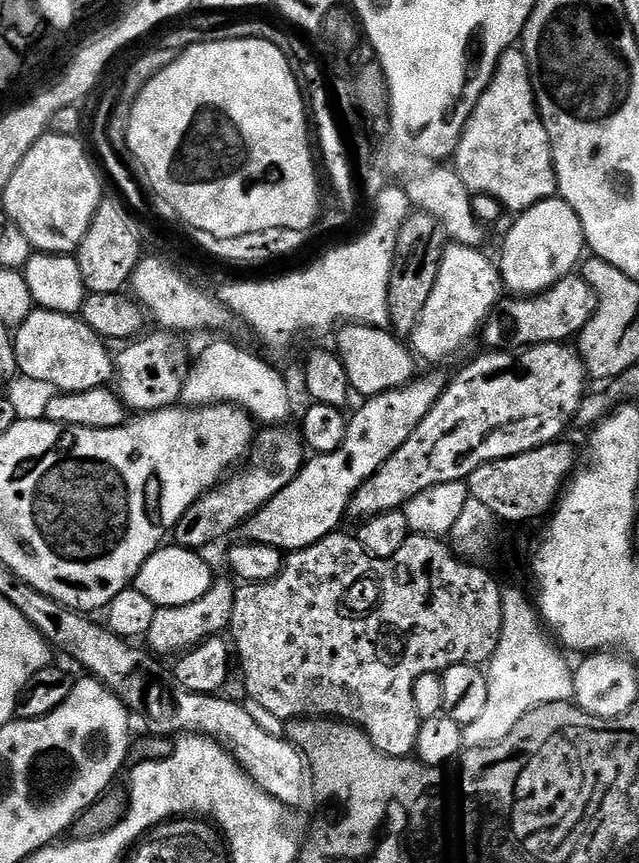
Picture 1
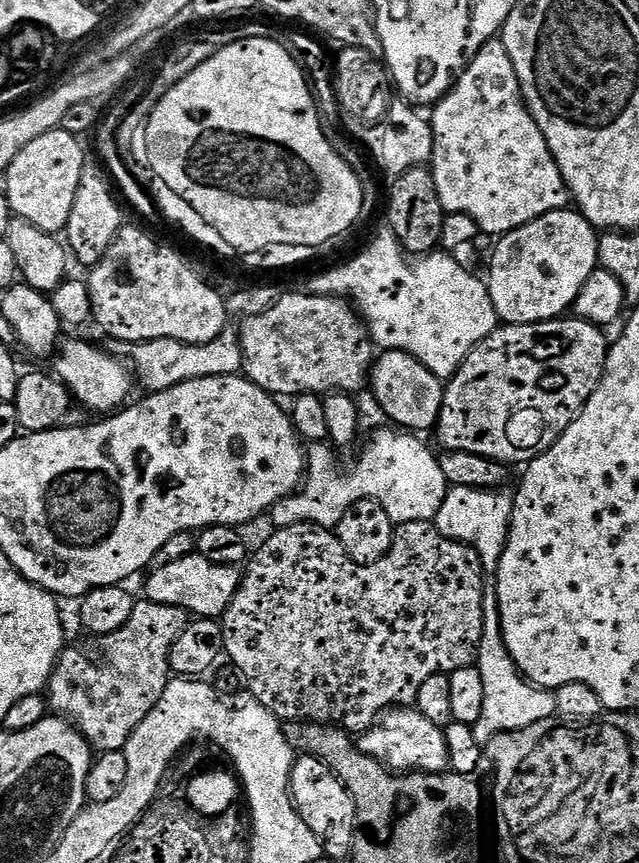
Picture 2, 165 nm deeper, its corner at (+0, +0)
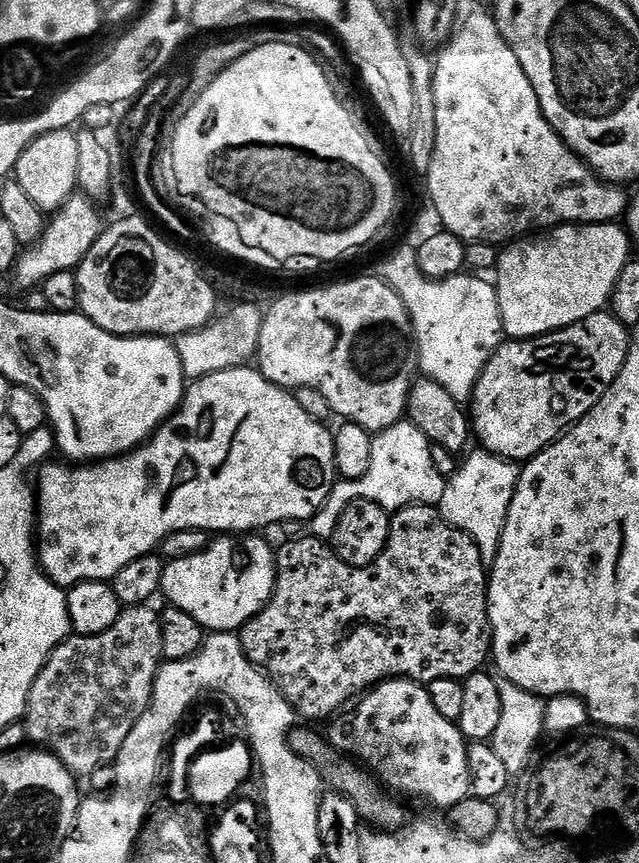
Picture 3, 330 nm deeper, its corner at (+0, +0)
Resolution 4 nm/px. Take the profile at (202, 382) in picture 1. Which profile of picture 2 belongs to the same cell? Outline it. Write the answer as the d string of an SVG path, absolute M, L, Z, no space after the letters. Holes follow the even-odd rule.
M407 430L391 431L380 432L373 438L368 453L357 462L352 473L343 472L336 465L337 453L327 443L308 444L306 479L299 491L278 501L271 509L273 525L289 528L295 524L319 524L322 528L335 529L342 514L359 500L378 500L397 526L435 521L450 487L437 453L432 453L419 435Z

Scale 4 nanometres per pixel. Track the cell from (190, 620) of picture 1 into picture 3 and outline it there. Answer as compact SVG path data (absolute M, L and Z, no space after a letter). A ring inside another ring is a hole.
M134 604L121 611L118 622L114 622L110 630L102 630L102 634L93 636L69 635L48 655L48 661L28 695L28 708L22 723L28 732L28 740L56 755L73 776L92 776L99 768L107 764L109 767L122 750L122 742L126 742L130 730L134 730L142 714L146 714L152 705L154 682L164 660L161 619L161 613L155 612L152 606Z

